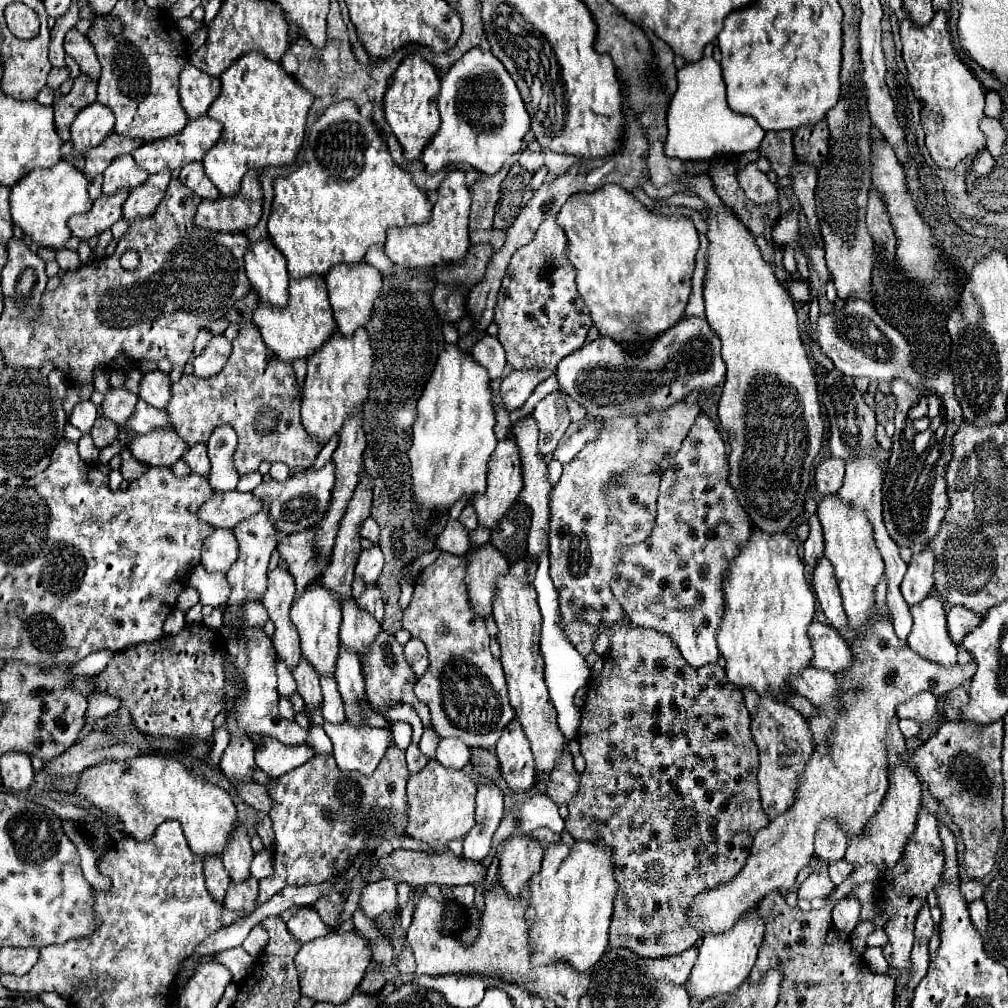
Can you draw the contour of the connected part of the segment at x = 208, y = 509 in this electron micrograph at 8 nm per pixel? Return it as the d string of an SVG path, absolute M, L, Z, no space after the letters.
M215 491L211 501L199 509L199 519L221 529L235 529L247 517L259 513L263 503L253 497L253 493L239 493L239 491Z

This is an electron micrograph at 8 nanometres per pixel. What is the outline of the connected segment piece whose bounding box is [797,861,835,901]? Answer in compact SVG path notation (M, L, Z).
M819 861L819 865L821 865L821 869L813 871L813 873L801 883L801 887L799 887L799 891L797 891L797 895L799 895L801 899L811 901L811 899L815 899L815 897L825 897L825 895L829 895L829 893L833 891L835 885L833 885L833 881L829 879L827 863L825 863L825 861Z

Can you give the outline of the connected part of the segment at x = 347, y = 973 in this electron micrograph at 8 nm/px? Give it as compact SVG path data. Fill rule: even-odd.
M355 931L343 933L343 935L329 933L311 943L305 943L299 949L299 953L295 955L301 995L305 995L313 1001L327 1001L333 1005L345 1003L359 987L359 983L367 971L369 959L371 959L371 947L367 945L365 937Z

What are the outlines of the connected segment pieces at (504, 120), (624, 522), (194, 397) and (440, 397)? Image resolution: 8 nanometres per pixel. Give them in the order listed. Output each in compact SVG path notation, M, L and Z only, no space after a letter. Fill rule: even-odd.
M479 47L467 51L445 75L441 75L439 113L441 129L421 157L427 173L437 173L443 167L469 165L483 175L495 175L507 159L521 149L531 123L517 85L507 75L503 63L491 51Z
M679 401L665 411L651 411L651 413L625 417L625 419L623 417L609 419L601 435L593 439L591 443L587 443L573 457L573 461L563 465L561 479L551 491L551 545L549 545L551 567L549 567L549 575L559 593L559 611L561 611L559 627L565 631L567 639L573 643L573 647L583 657L593 653L595 641L605 627L627 623L627 613L621 609L621 605L615 601L609 589L609 581L613 577L611 569L617 569L619 565L621 547L637 545L651 535L651 529L655 525L657 491L659 491L661 473L667 469L669 457L679 451L699 411L701 411L699 403L691 405L691 403ZM583 607L591 607L601 615L601 623L597 627L587 625L587 623L583 625L583 619L581 619Z
M253 323L241 325L239 337L233 341L233 353L219 375L209 379L183 375L179 383L173 383L171 391L167 413L171 413L171 421L175 421L177 435L189 447L207 443L213 429L223 423L237 431L239 443L233 465L239 475L257 471L263 461L281 461L291 469L307 469L321 451L301 425L301 391L295 383L293 367L271 353Z
M445 345L439 355L439 365L435 365L421 399L417 401L417 419L413 423L413 445L409 449L411 461L411 491L413 501L421 509L451 509L457 501L485 493L485 475L491 453L497 447L493 433L495 411L491 405L491 389L487 369L473 361L469 353L459 351L457 345Z

